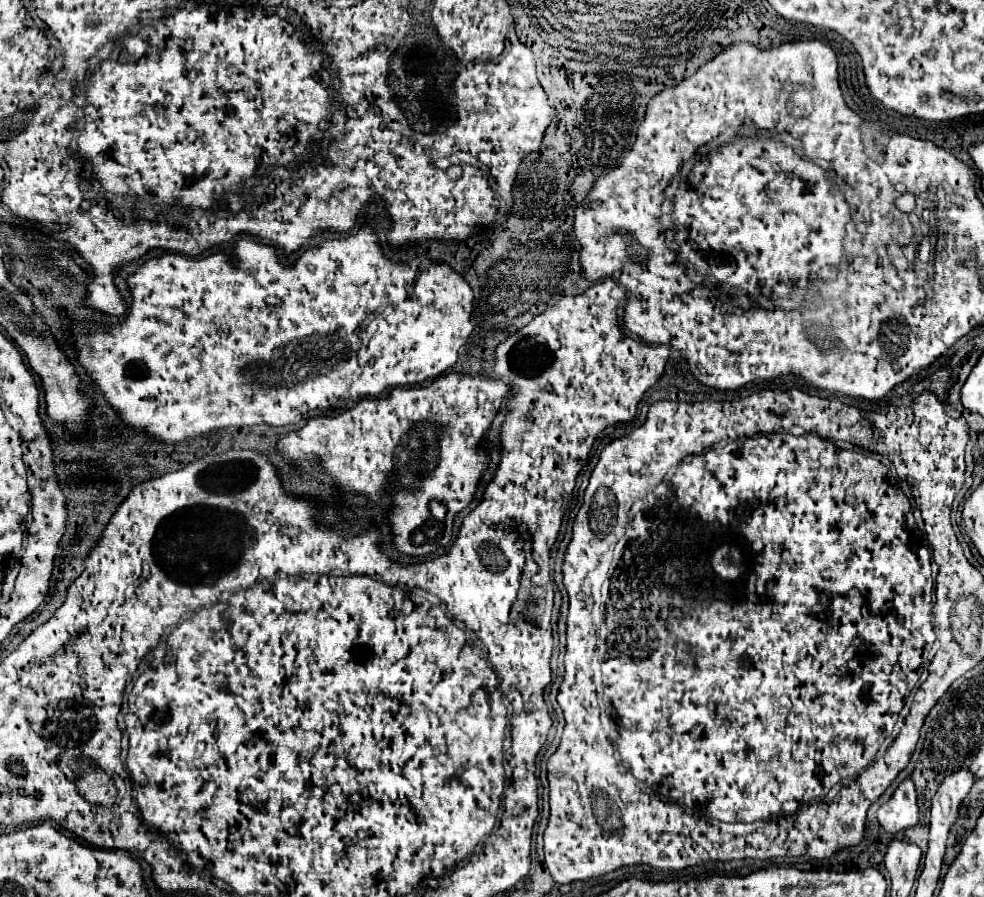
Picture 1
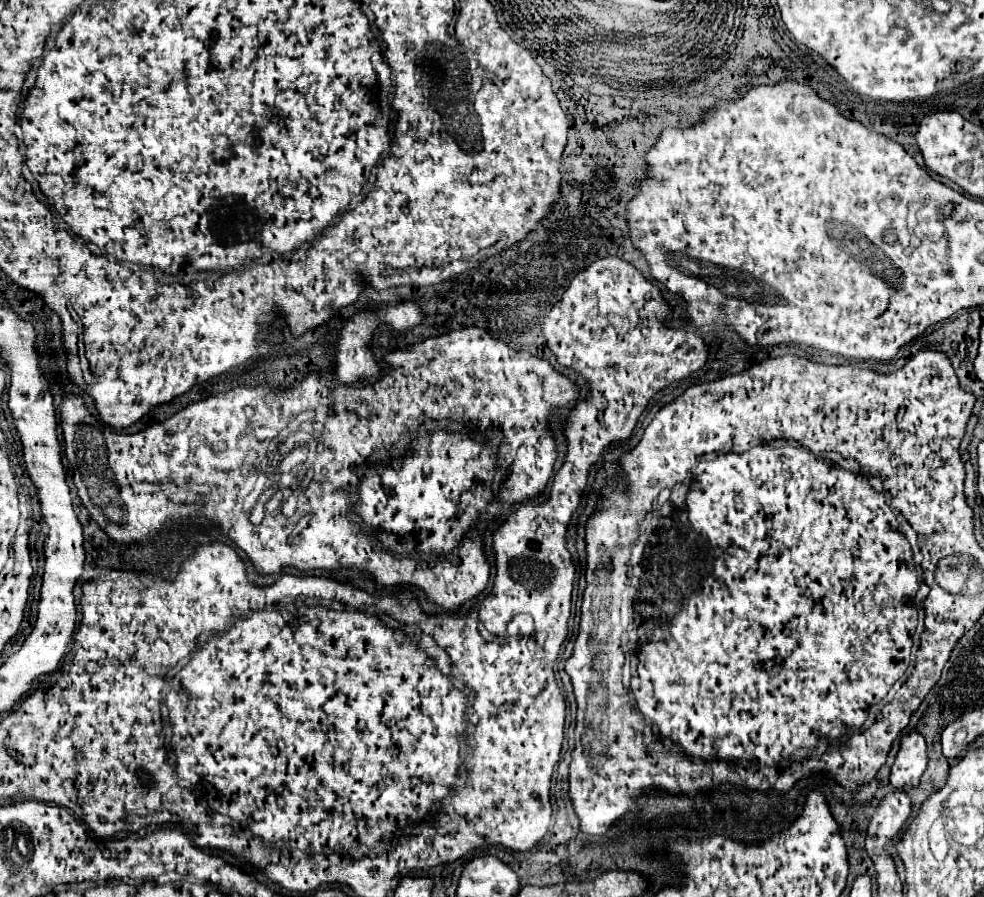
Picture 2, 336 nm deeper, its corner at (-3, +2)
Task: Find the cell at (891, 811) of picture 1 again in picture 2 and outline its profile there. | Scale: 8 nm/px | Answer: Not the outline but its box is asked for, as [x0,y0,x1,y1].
[891,731,927,789]

